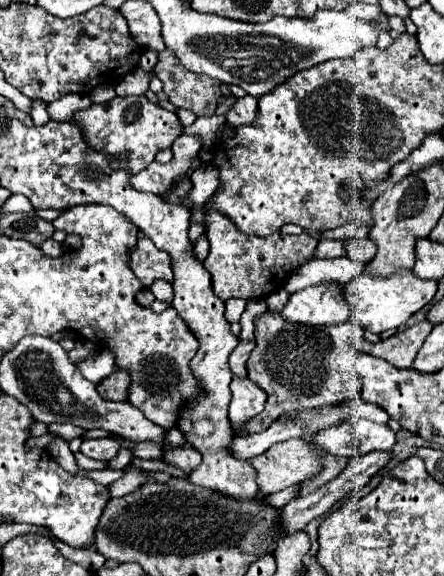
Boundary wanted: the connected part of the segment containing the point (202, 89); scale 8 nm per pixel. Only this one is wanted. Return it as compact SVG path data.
M171 50L159 52L159 60L157 60L153 72L163 82L163 92L169 96L171 104L175 104L177 108L185 108L185 110L193 112L195 116L211 116L215 112L215 108L231 96L227 84L215 82L213 78L207 78L203 74L191 74L189 70L183 70L183 66L179 66L179 62L175 62L175 56L171 54Z

